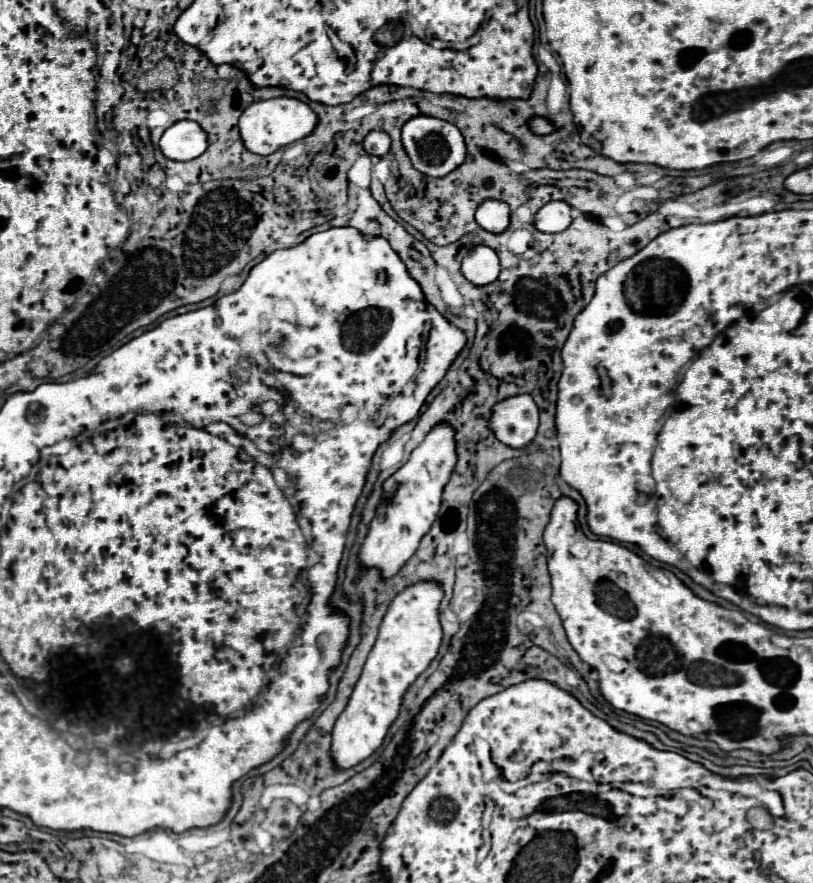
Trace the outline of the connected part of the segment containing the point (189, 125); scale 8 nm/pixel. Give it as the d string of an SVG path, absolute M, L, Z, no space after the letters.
M180 120L162 134L158 146L166 158L186 162L206 150L206 132L192 120Z

